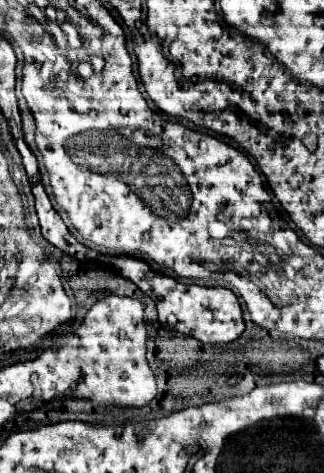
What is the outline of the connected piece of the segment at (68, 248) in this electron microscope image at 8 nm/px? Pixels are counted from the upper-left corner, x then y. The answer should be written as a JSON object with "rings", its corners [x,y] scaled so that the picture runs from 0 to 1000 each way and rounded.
{"rings":[[[114,383],[102,387],[102,412],[108,412],[108,438],[114,438],[114,455],[120,455],[120,471],[127,471],[127,493],[133,501],[170,518],[176,526],[225,539],[238,552],[269,552],[269,531],[262,522],[213,493],[207,476],[194,471],[194,463],[182,459],[182,450],[164,442],[133,387]]]}

